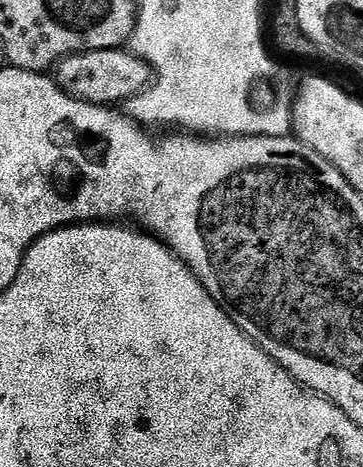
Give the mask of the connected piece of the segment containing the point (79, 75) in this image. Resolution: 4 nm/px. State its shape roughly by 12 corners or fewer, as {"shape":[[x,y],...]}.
{"shape":[[132,50],[76,51],[55,68],[71,97],[121,105],[149,86]]}

